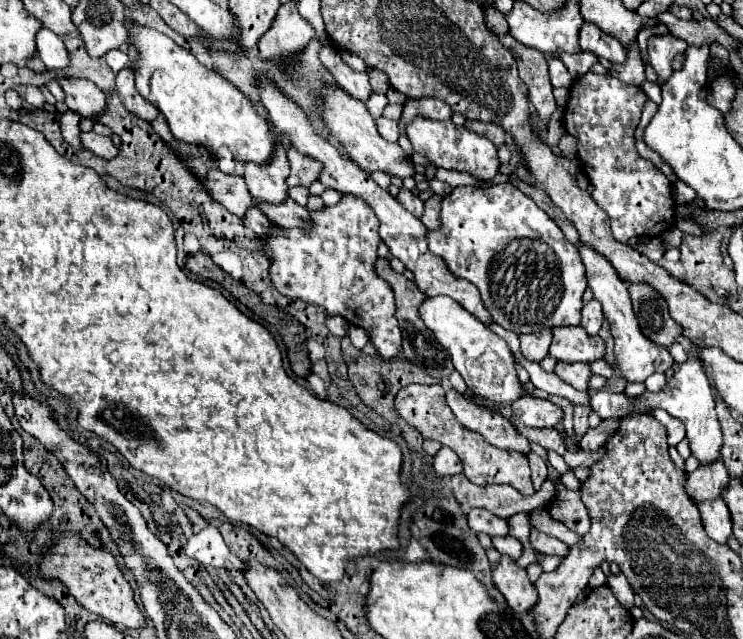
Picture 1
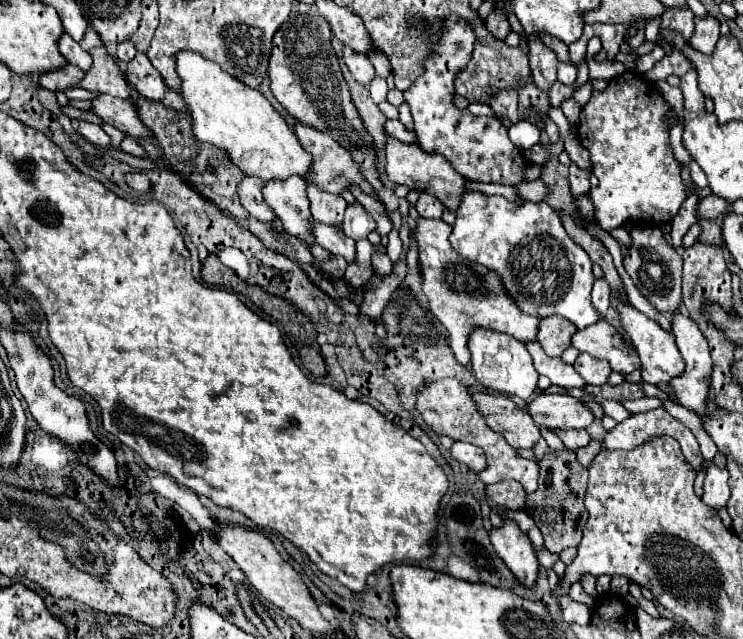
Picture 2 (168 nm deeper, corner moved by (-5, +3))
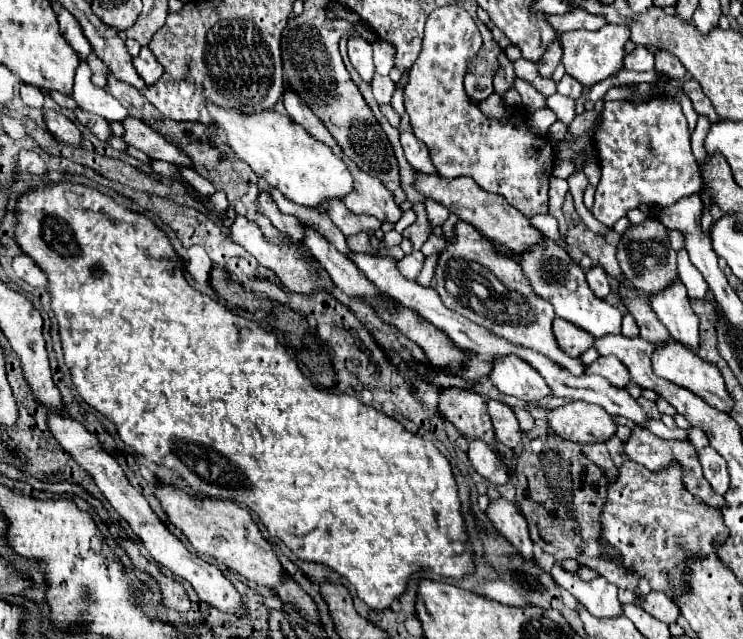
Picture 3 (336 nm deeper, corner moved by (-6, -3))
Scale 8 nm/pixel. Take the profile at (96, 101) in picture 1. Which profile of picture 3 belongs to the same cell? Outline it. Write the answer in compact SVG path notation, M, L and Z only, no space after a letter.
M124 118L122 126L124 126L122 140L128 146L142 150L146 156L156 158L156 160L166 160L172 164L190 166L190 162L186 162L186 154L178 154L178 148L170 146L156 130L146 126L146 122L142 122L138 118Z

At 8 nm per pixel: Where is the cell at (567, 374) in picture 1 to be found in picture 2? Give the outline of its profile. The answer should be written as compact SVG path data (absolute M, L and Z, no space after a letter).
M579 354L579 358L575 360L573 366L583 376L583 380L587 384L605 384L607 378L609 378L609 374L611 374L609 362L597 360L597 358L585 356L585 354Z

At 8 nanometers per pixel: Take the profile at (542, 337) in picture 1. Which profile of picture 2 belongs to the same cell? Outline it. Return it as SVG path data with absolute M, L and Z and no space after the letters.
M549 316L539 324L537 342L549 356L561 356L571 346L573 332L577 332L577 328L573 328L569 320L565 320L563 316Z

